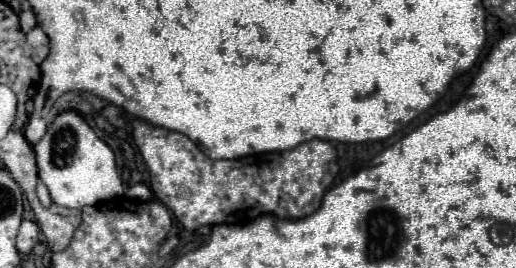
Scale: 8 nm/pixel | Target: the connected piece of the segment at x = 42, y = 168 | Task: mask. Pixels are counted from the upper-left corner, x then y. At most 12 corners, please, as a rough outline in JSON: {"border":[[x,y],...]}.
{"border":[[77,111],[33,147],[53,203],[123,195],[115,155]]}

